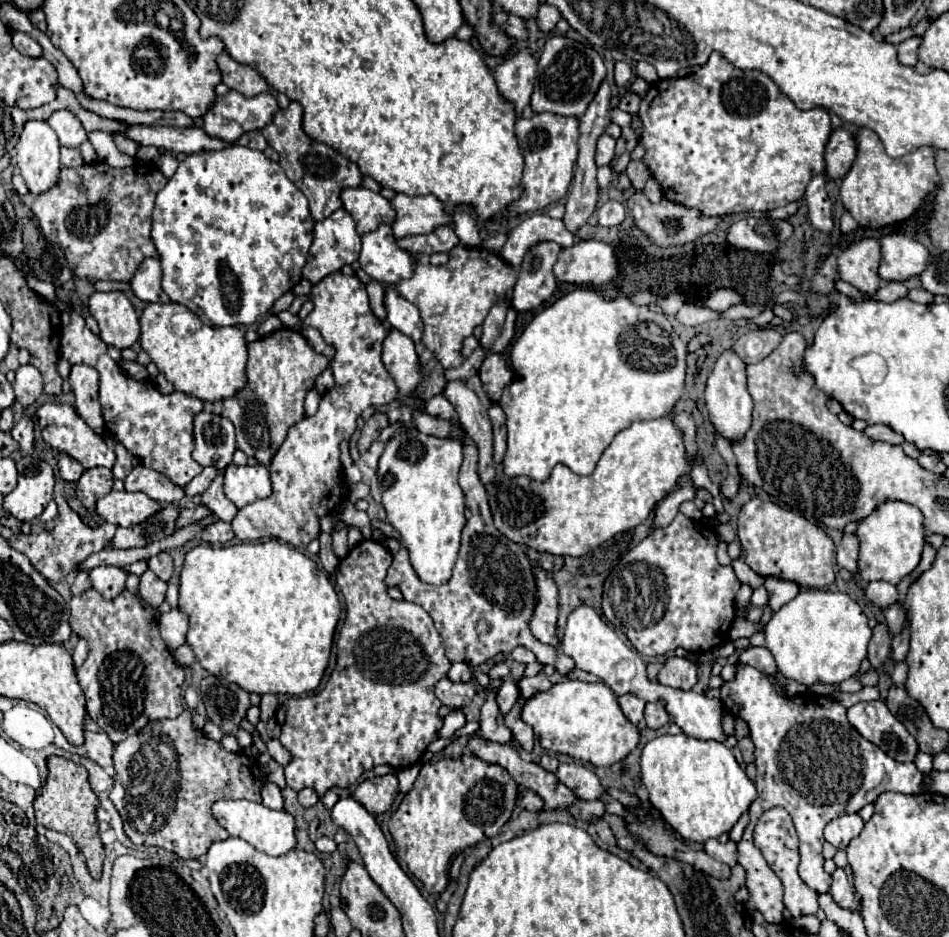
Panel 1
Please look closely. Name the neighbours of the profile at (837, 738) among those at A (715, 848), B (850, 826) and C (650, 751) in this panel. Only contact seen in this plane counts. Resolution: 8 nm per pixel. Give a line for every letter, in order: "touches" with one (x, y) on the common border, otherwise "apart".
A: touches (736, 853)
B: touches (835, 818)
C: touches (756, 796)

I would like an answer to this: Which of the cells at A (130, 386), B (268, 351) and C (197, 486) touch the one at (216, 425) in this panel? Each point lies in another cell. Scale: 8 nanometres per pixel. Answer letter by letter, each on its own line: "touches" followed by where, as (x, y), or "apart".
A: touches (194, 439)
B: touches (229, 421)
C: touches (214, 466)

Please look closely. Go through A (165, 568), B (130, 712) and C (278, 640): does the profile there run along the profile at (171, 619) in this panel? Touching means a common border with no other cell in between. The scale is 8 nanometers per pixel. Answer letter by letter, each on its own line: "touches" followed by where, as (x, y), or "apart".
A: apart
B: touches (162, 638)
C: touches (187, 621)

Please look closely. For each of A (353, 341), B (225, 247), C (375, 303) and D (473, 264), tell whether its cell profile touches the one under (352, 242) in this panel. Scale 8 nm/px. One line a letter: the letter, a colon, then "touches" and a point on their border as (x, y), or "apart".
A: touches (324, 277)
B: touches (308, 250)
C: apart
D: apart

